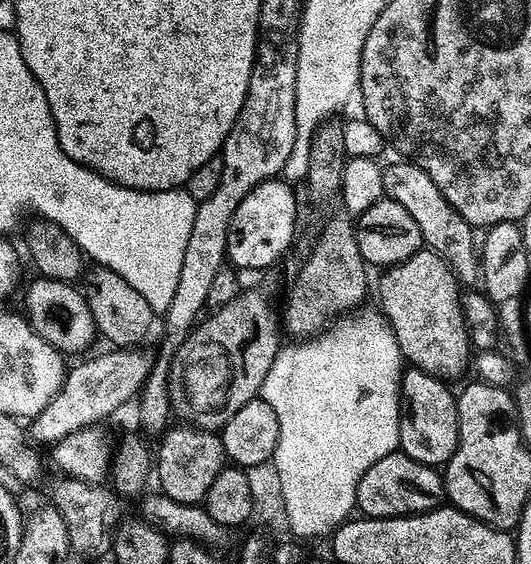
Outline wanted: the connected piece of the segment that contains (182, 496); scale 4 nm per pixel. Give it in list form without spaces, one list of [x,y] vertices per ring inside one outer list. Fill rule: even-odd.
[[[173,424],[160,435],[159,441],[161,441],[161,447],[155,450],[155,482],[157,478],[158,484],[161,485],[158,486],[160,493],[179,504],[204,503],[207,488],[211,488],[215,476],[219,476],[219,472],[227,462],[220,437],[208,428],[198,428],[193,424],[191,426],[176,426],[176,424]]]

